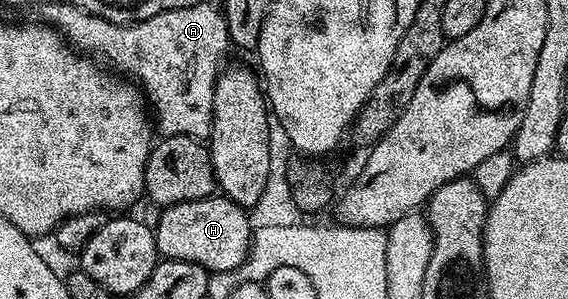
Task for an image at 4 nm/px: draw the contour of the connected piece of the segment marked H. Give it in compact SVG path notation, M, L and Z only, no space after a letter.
M212 196L164 207L153 235L162 259L199 264L204 270L218 274L241 269L254 245L253 231L246 207L224 196Z

